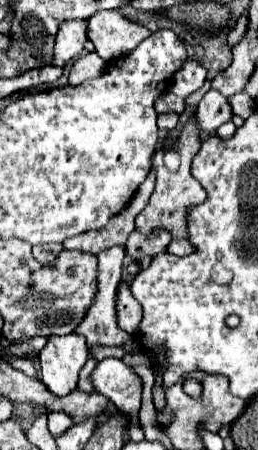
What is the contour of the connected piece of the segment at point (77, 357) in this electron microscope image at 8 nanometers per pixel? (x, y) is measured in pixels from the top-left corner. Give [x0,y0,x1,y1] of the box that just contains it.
[38,335,88,397]

